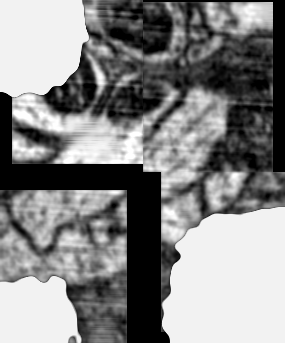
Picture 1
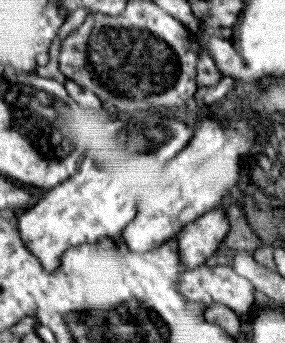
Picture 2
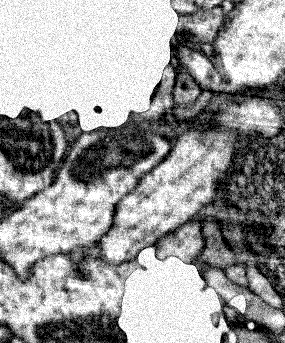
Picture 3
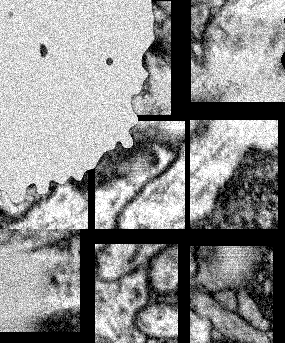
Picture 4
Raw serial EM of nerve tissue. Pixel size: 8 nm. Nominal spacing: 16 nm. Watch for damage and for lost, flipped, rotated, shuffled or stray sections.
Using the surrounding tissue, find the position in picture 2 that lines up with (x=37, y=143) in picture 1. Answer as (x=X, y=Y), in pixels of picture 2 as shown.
(x=20, y=190)

